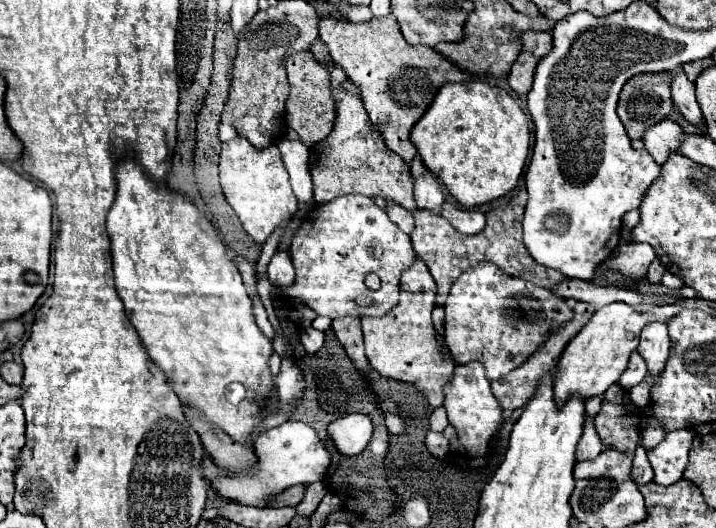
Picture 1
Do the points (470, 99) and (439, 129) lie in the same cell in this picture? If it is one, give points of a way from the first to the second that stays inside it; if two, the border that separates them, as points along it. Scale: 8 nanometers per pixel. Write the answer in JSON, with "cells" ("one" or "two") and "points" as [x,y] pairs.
{"cells":"one","points":[[449,108]]}

